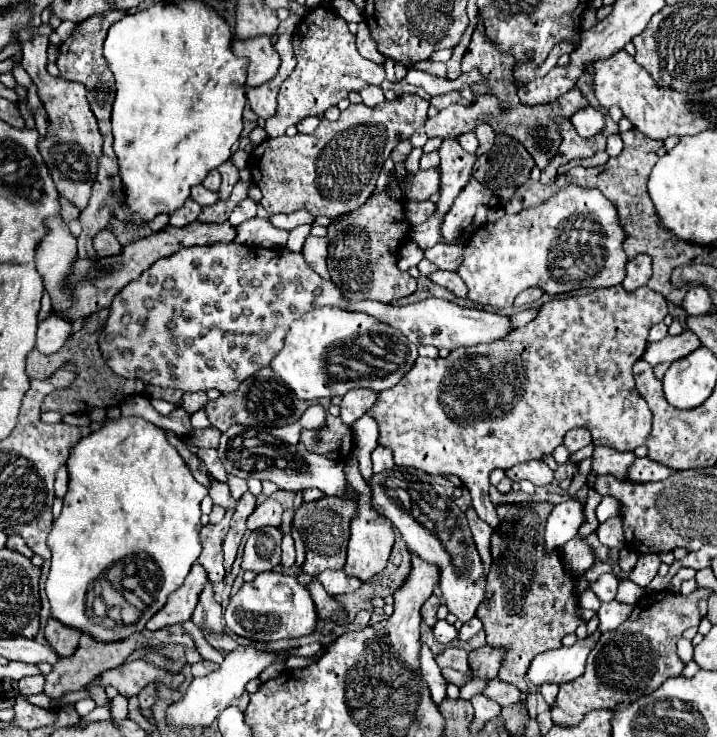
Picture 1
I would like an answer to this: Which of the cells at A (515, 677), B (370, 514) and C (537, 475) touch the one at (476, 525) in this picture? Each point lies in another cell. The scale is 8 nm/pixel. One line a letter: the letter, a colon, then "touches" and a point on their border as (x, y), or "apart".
A: touches (490, 551)
B: apart
C: apart

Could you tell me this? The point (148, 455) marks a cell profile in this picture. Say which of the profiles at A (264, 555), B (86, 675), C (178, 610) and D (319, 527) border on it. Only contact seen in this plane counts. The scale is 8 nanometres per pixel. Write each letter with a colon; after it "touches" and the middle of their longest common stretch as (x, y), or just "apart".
A: apart
B: touches (112, 640)
C: touches (170, 593)
D: apart

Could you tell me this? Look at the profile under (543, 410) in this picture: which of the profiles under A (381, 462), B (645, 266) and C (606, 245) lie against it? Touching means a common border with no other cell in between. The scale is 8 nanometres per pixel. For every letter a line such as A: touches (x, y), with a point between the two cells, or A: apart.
A: touches (390, 452)
B: touches (633, 290)
C: touches (607, 286)

